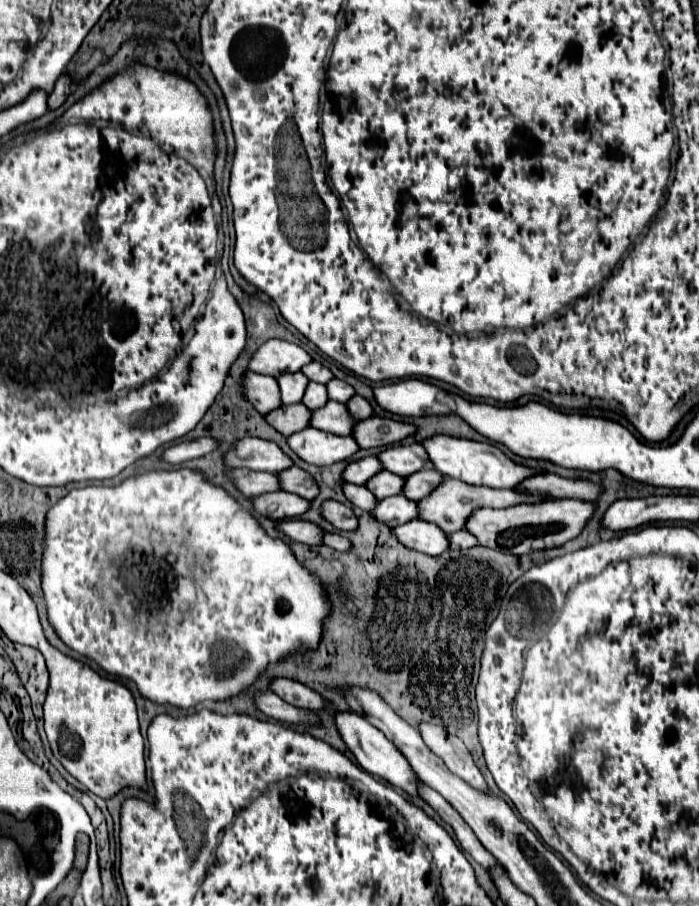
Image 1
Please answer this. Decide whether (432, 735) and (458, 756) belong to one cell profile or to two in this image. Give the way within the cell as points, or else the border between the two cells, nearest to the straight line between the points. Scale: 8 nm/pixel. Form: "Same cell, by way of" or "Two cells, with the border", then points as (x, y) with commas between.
Same cell, by way of (457, 757)

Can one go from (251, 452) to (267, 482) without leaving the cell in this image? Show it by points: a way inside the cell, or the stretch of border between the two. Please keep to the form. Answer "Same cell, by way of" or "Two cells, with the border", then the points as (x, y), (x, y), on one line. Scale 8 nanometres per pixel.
Two cells, with the border (232, 470), (238, 468), (247, 468), (252, 469), (253, 471), (264, 471), (278, 474)

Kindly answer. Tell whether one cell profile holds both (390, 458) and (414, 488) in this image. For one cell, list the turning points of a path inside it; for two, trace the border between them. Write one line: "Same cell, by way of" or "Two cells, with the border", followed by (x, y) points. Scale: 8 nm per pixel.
Two cells, with the border (406, 478), (409, 477), (409, 475), (412, 475), (413, 473), (418, 473), (419, 471), (422, 471), (423, 469), (434, 468)

